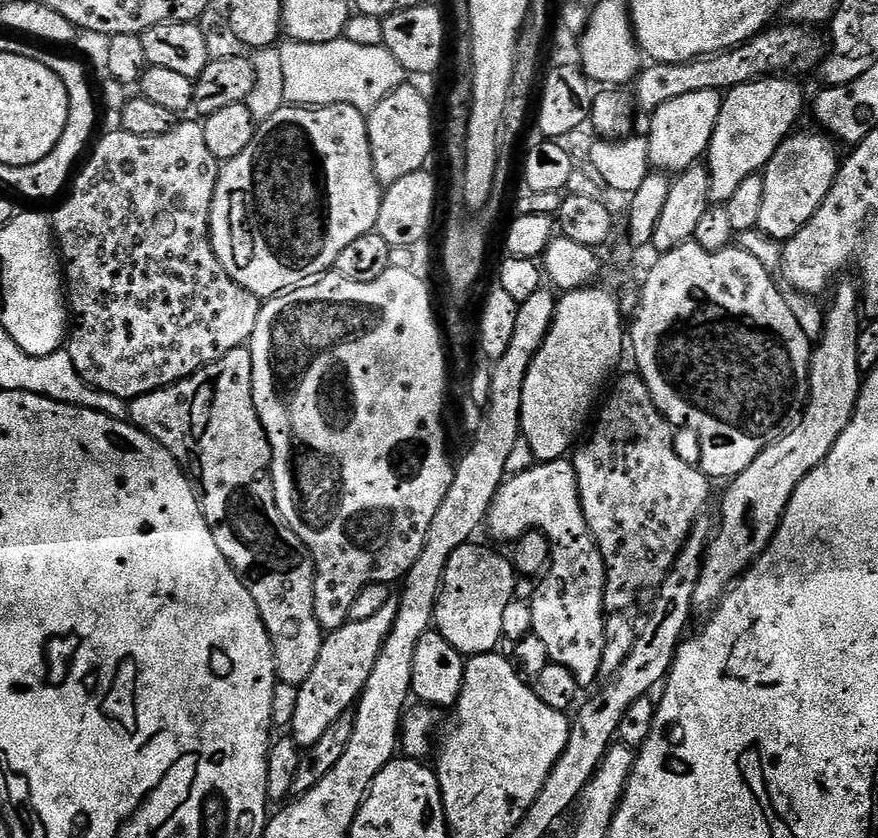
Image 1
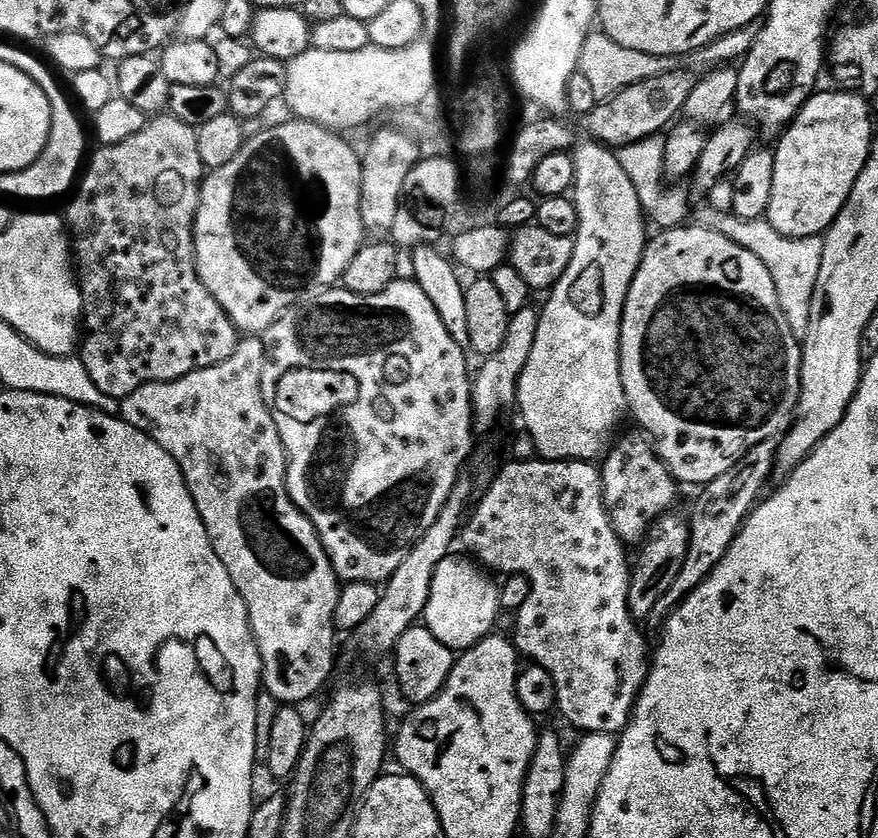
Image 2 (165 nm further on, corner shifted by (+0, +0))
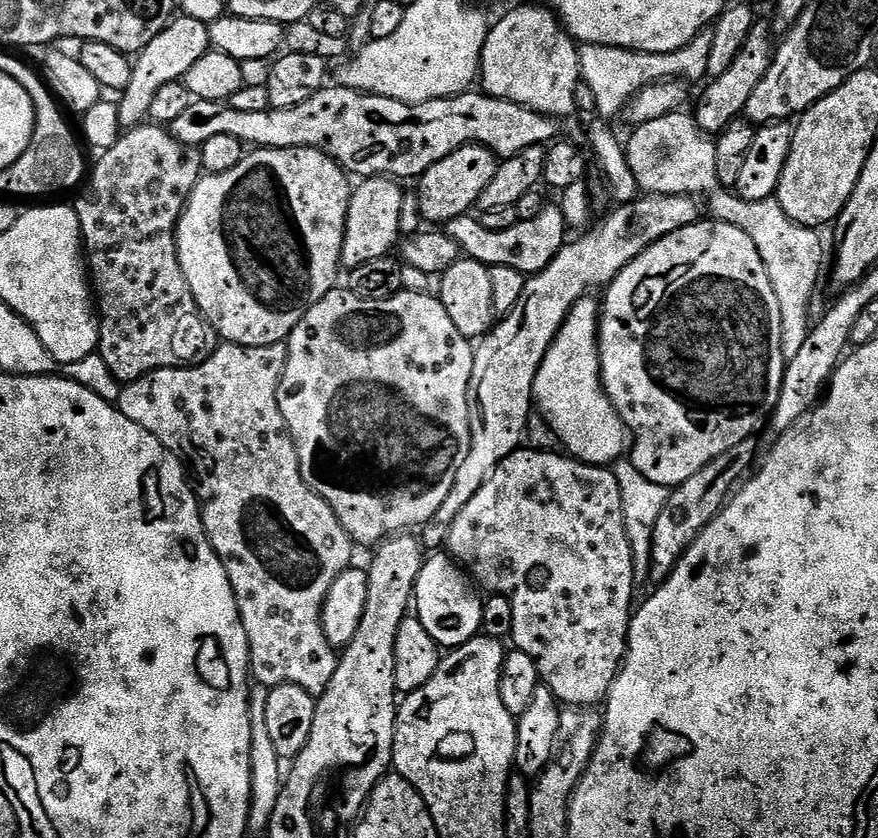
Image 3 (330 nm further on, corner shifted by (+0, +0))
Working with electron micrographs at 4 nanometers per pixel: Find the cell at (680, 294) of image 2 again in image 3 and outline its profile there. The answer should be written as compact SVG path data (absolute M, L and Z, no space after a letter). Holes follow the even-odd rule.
M713 218L701 219L699 224L691 224L682 230L674 230L674 234L666 234L666 238L662 238L658 242L654 242L642 254L638 254L638 258L634 258L623 268L619 274L613 278L612 283L607 285L605 296L602 296L602 311L600 313L600 377L604 380L604 389L610 398L610 402L618 410L618 414L624 419L625 426L628 427L630 433L630 457L632 456L632 464L637 468L635 471L649 484L656 484L660 488L669 490L678 487L682 482L686 482L686 478L694 478L694 474L698 474L698 470L702 470L702 466L706 466L710 462L714 462L714 458L718 458L718 454L726 454L726 450L730 450L734 446L738 446L738 442L755 437L756 431L760 427L765 427L766 421L771 417L772 411L776 409L776 403L780 397L782 390L782 378L784 377L784 366L786 361L782 354L782 315L778 306L778 297L774 292L774 286L767 274L767 268L763 264L762 258L759 256L758 250L750 237L747 236L738 226L724 224L720 220Z

